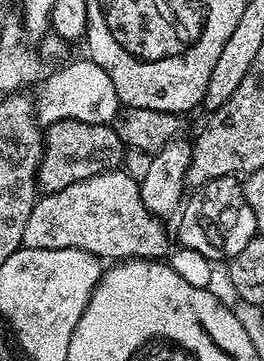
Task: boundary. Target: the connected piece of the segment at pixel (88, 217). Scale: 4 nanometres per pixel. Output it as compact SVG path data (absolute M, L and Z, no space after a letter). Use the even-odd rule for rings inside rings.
M123 169L104 171L85 181L77 181L67 187L67 195L59 193L59 207L63 207L63 219L55 219L49 227L58 229L59 223L75 223L75 227L83 227L79 235L83 235L81 250L90 251L100 260L126 261L129 259L151 259L159 261L172 250L173 243L167 240L167 231L161 219L142 203L140 184L123 172ZM71 199L79 199L75 207L71 207ZM75 211L75 215L71 215ZM91 223L95 223L95 231L91 231Z

